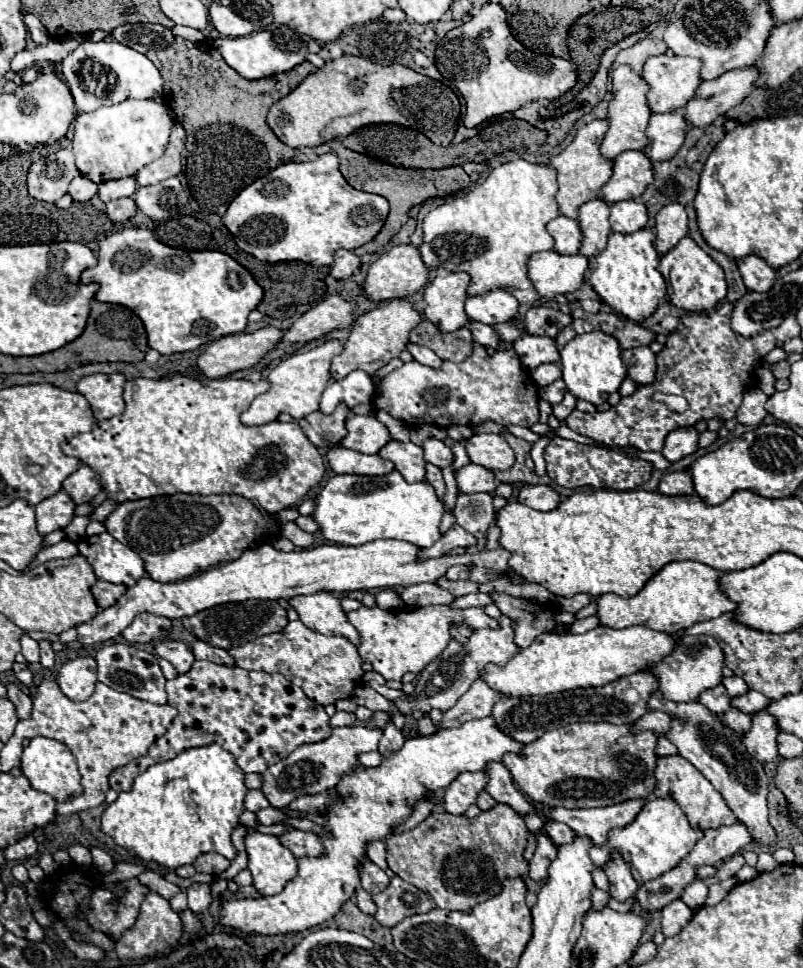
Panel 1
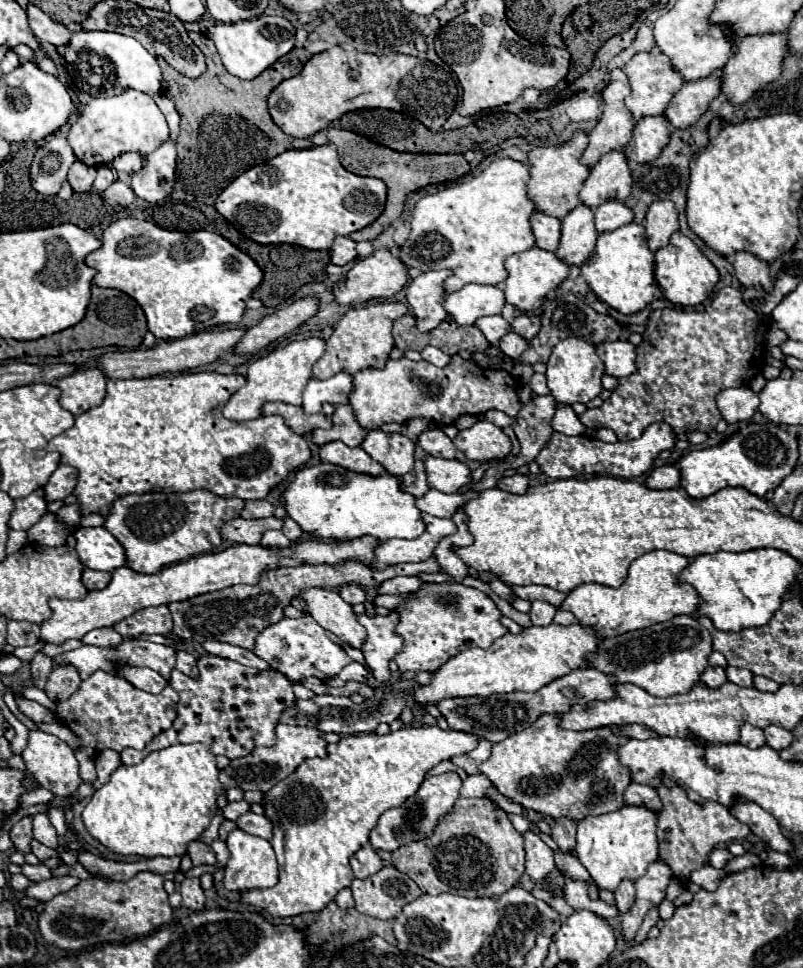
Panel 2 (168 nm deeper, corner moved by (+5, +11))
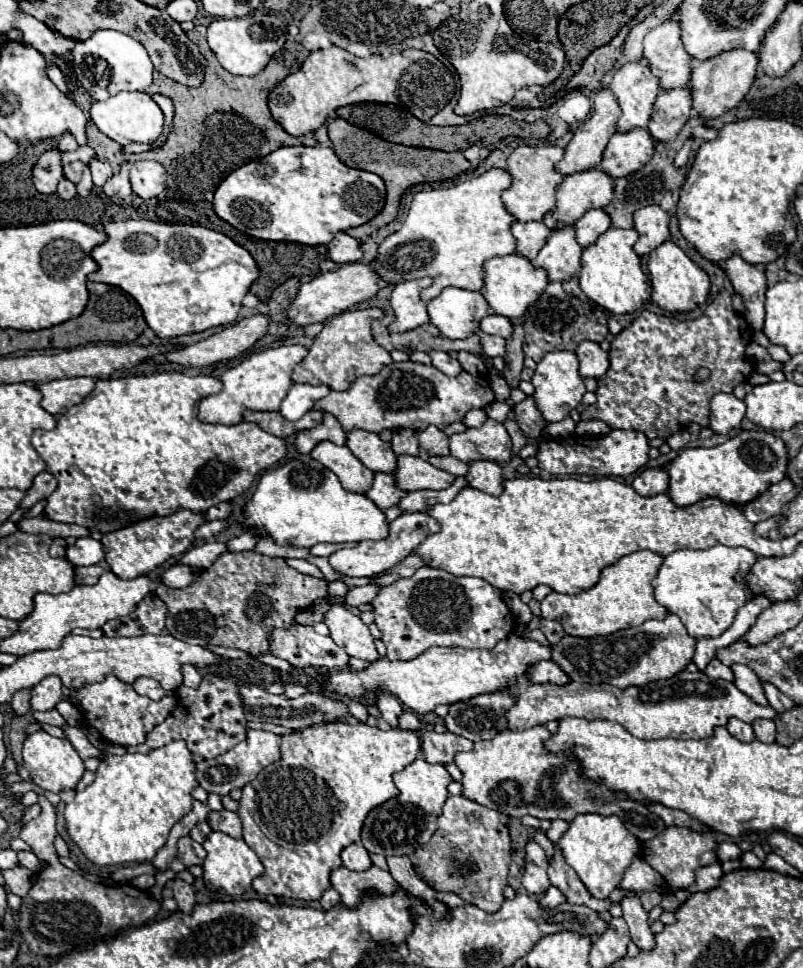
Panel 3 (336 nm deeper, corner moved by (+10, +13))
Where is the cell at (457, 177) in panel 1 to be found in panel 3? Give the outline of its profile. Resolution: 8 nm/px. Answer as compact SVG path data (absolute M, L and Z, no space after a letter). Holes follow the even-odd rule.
M336 117L330 121L328 125L328 135L332 139L334 151L338 155L338 159L354 169L364 169L370 173L376 173L384 179L386 183L386 205L384 209L368 223L360 225L360 227L352 227L346 233L360 239L364 235L370 235L374 231L378 231L380 227L392 223L398 215L398 205L400 205L400 197L404 195L404 191L412 185L418 183L432 183L432 181L444 181L450 177L456 177L460 173L464 173L466 169L470 169L468 159L464 157L462 151L454 151L454 153L446 153L446 151L434 151L434 149L420 149L420 147L404 147L404 145L396 145L396 143L384 143L384 139L380 139L378 135L360 129L352 123L348 123L342 117Z

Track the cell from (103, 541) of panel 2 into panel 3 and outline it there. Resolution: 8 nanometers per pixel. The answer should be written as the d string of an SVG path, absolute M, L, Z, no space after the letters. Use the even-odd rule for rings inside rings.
M82 537L66 549L66 559L70 565L96 565L104 559L104 547L92 537Z

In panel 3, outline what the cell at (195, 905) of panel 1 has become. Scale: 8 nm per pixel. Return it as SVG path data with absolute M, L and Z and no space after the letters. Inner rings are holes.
M176 879L174 885L172 885L172 891L174 891L174 899L178 903L178 909L186 915L192 913L192 907L196 905L196 897L194 897L194 891L188 883L184 883L182 879Z

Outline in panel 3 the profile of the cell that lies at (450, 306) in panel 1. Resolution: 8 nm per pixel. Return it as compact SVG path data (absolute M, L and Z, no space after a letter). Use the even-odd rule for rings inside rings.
M424 277L424 279L404 281L394 287L390 295L390 307L396 319L388 327L392 333L404 333L428 323L426 303L420 299L420 291L430 285L432 285L432 279Z

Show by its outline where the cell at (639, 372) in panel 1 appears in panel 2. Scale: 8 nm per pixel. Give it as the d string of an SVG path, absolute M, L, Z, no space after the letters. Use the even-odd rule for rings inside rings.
M607 341L597 345L597 353L605 363L605 373L615 377L629 377L637 373L637 349L629 341Z

